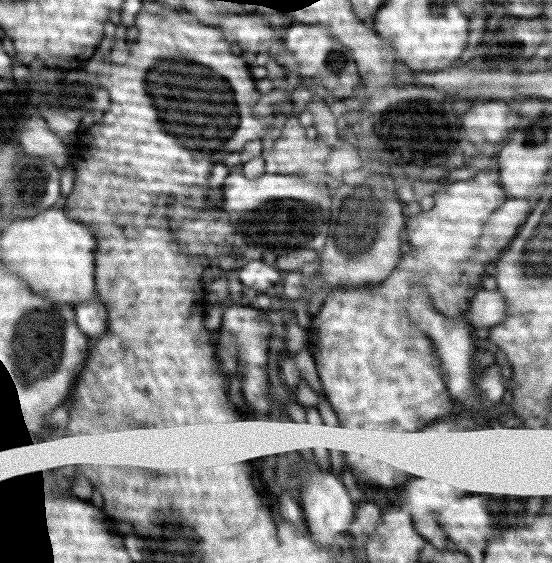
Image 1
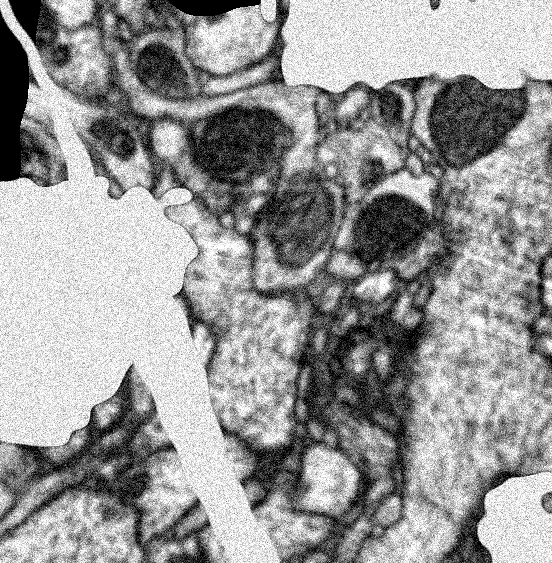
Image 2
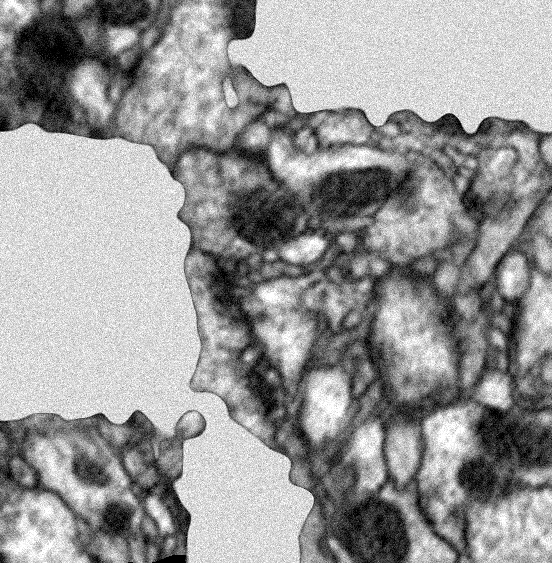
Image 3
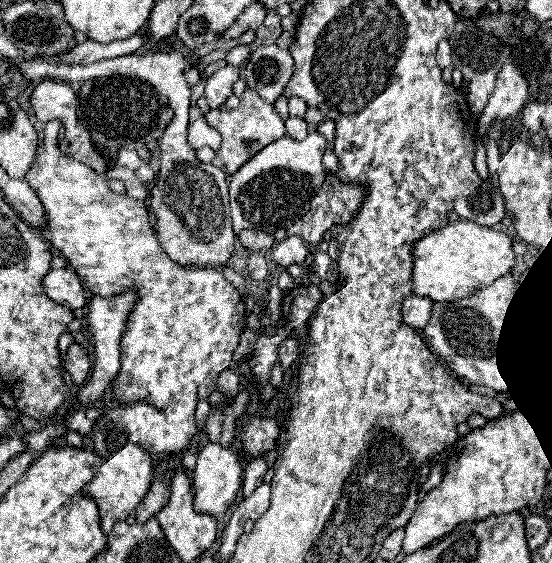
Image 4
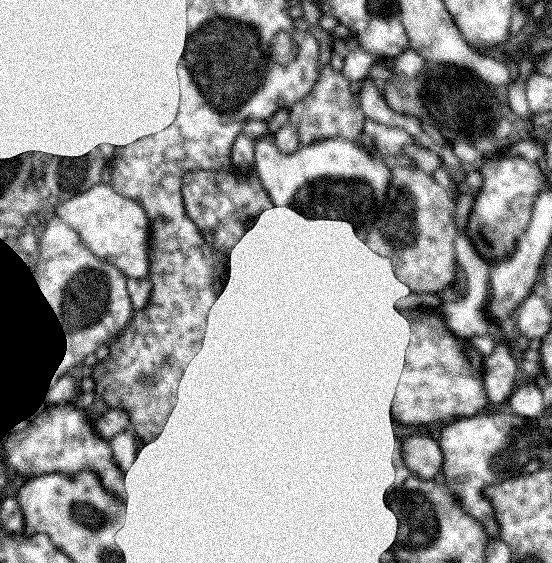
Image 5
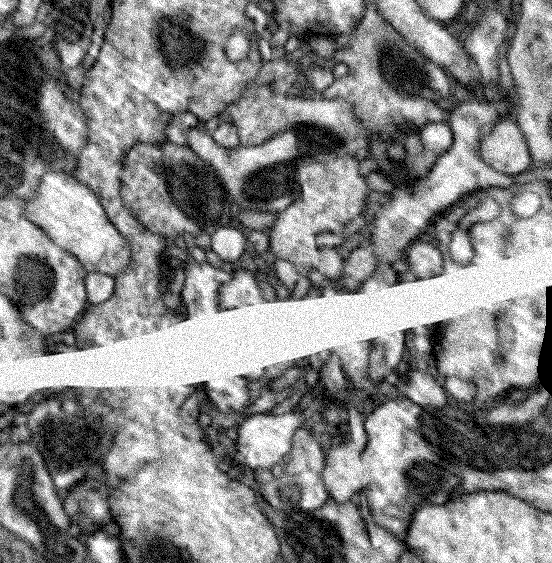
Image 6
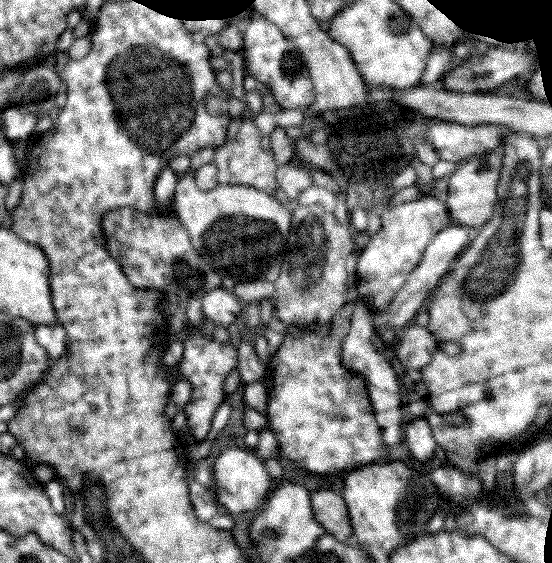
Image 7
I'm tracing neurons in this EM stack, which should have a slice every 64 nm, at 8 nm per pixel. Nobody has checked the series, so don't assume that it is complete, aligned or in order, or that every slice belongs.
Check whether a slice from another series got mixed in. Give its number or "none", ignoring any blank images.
none

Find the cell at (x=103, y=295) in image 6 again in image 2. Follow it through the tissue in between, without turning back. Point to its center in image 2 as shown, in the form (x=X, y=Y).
(x=549, y=333)

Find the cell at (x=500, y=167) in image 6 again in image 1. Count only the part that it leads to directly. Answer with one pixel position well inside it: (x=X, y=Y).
(x=523, y=162)

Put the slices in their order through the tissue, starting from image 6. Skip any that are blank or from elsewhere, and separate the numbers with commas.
6, 3, 5, 7, 1, 4, 2

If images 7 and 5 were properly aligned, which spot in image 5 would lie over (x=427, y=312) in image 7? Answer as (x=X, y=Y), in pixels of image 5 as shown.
(x=545, y=281)

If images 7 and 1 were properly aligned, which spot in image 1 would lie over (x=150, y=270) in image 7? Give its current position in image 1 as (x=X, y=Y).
(x=196, y=247)

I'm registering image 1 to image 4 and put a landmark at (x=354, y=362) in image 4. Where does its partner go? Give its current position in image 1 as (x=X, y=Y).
(x=163, y=360)

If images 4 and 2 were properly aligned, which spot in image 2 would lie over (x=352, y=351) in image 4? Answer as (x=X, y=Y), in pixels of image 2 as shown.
(x=474, y=381)

